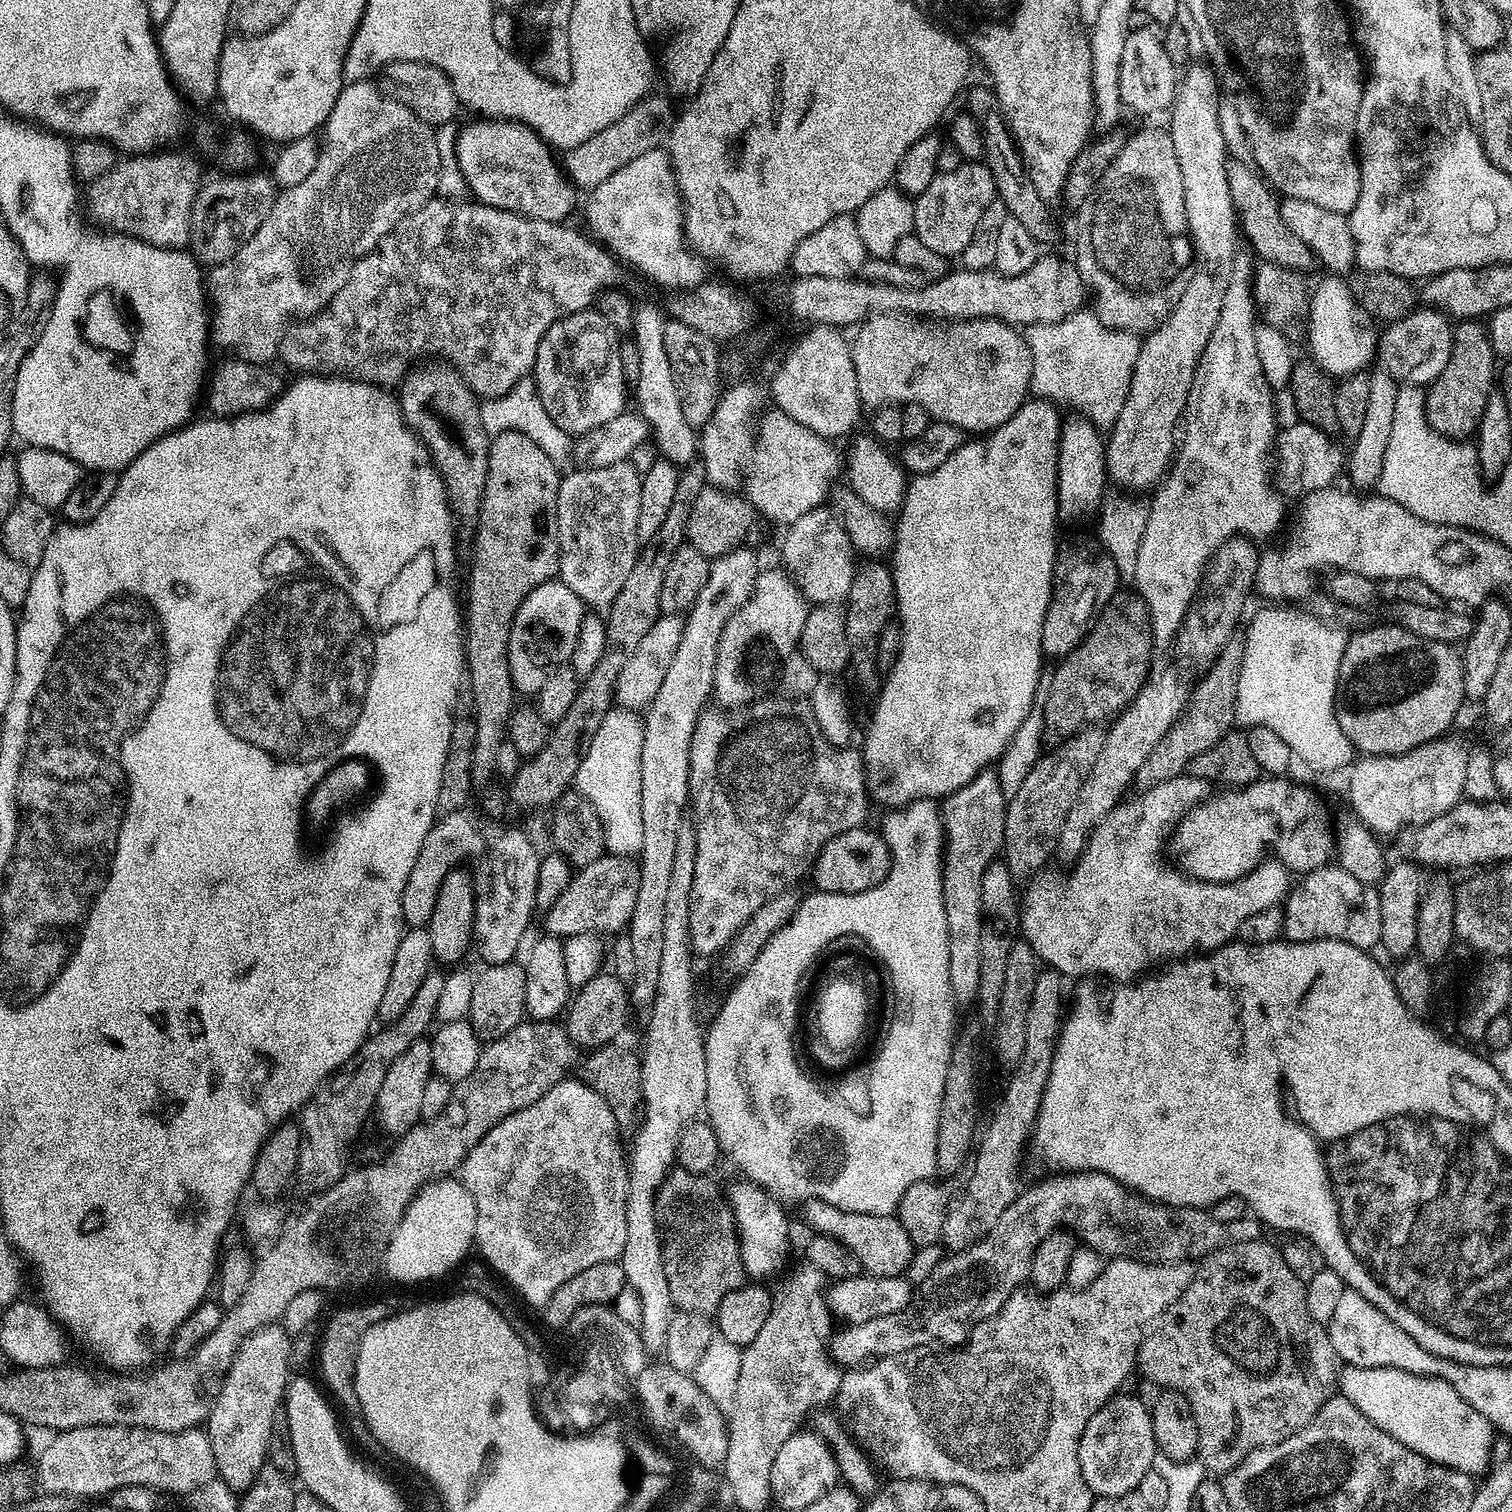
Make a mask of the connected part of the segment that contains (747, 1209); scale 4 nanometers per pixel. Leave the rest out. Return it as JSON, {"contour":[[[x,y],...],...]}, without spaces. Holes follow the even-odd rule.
{"contour":[[[751,1183],[736,1184],[726,1195],[740,1233],[740,1253],[745,1277],[756,1282],[768,1282],[784,1268],[788,1260],[788,1220],[780,1210],[781,1201],[765,1189]],[[780,1203],[780,1204],[779,1204]]]}

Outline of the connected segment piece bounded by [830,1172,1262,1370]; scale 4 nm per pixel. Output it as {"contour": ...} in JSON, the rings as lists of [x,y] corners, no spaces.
{"contour":[[[1077,1172],[1060,1174],[1057,1177],[1057,1180],[1044,1180],[1033,1188],[1025,1187],[1016,1201],[1006,1206],[1006,1214],[1002,1214],[1002,1218],[994,1222],[994,1230],[990,1230],[990,1234],[986,1234],[966,1250],[945,1255],[934,1274],[930,1274],[930,1278],[918,1285],[913,1291],[912,1301],[902,1310],[898,1310],[898,1314],[886,1314],[886,1318],[874,1318],[870,1322],[845,1327],[845,1332],[837,1331],[830,1341],[833,1361],[845,1369],[855,1370],[879,1357],[897,1356],[915,1348],[963,1345],[971,1336],[972,1329],[977,1328],[983,1320],[989,1320],[1000,1313],[1010,1294],[1027,1281],[1030,1258],[1034,1258],[1038,1242],[1042,1242],[1042,1238],[1052,1232],[1067,1230],[1078,1237],[1083,1247],[1091,1248],[1105,1258],[1140,1260],[1143,1264],[1199,1262],[1227,1244],[1259,1240],[1262,1236],[1260,1221],[1251,1215],[1229,1224],[1214,1222],[1212,1215],[1205,1209],[1172,1208],[1168,1204],[1146,1200],[1101,1172]]]}

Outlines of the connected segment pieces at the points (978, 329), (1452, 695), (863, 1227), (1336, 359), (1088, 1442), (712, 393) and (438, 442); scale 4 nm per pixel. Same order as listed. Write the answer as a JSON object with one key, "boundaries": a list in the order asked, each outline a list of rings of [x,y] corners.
{"boundaries":[[[[903,314],[894,316],[875,316],[864,321],[855,329],[856,337],[851,337],[850,345],[854,370],[857,372],[858,394],[861,405],[875,410],[884,404],[917,404],[928,411],[933,421],[941,420],[952,424],[955,428],[961,428],[965,434],[987,434],[998,426],[1002,426],[1012,415],[1024,405],[1030,396],[1030,378],[1032,377],[1032,359],[1030,358],[1030,346],[1024,341],[1023,335],[1013,325],[1004,324],[1001,320],[981,318],[979,320],[954,320],[951,322],[937,322],[931,318],[909,318]]],[[[1387,622],[1381,628],[1368,628],[1365,632],[1360,632],[1357,636],[1354,634],[1348,636],[1348,645],[1342,654],[1342,662],[1338,670],[1336,679],[1336,717],[1338,726],[1346,738],[1350,738],[1353,749],[1357,753],[1370,756],[1397,756],[1403,752],[1414,750],[1418,746],[1428,744],[1432,740],[1441,739],[1444,732],[1456,720],[1456,715],[1460,712],[1460,703],[1465,703],[1464,683],[1462,682],[1462,666],[1464,661],[1461,653],[1453,645],[1443,644],[1442,642],[1430,642],[1426,638],[1418,638],[1414,633],[1407,632],[1405,628],[1397,626],[1395,623]]],[[[821,1200],[803,1201],[804,1220],[818,1236],[829,1236],[837,1240],[846,1250],[858,1258],[861,1269],[870,1276],[904,1276],[908,1271],[914,1245],[910,1234],[900,1225],[895,1215],[879,1216],[878,1214],[858,1214],[857,1212],[841,1212],[839,1208],[830,1206]]],[[[1328,274],[1325,277],[1317,286],[1315,284],[1309,293],[1306,317],[1309,355],[1329,376],[1343,378],[1363,371],[1370,360],[1375,359],[1378,330],[1374,319],[1358,306],[1347,281],[1336,274]]],[[[1117,1395],[1098,1409],[1080,1439],[1078,1462],[1093,1497],[1121,1496],[1134,1490],[1144,1475],[1153,1471],[1158,1455],[1149,1405],[1124,1395]]],[[[665,319],[662,338],[666,342],[666,354],[670,358],[670,370],[674,370],[674,386],[678,386],[678,398],[682,402],[682,414],[686,422],[695,430],[703,428],[704,423],[714,414],[716,403],[720,401],[722,387],[716,379],[722,376],[722,356],[717,341],[706,334],[686,326],[680,320]]],[[[420,362],[404,375],[398,388],[398,403],[405,422],[415,432],[416,439],[424,443],[440,473],[453,517],[461,525],[475,525],[480,519],[480,499],[486,484],[490,443],[489,434],[482,426],[481,401],[476,393],[468,389],[451,364]]]]}

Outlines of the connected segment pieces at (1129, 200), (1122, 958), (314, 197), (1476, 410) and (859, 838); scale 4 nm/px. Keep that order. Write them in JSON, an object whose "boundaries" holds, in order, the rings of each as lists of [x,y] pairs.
{"boundaries":[[[[1163,127],[1144,128],[1141,132],[1136,133],[1133,131],[1129,135],[1126,146],[1122,146],[1122,154],[1118,154],[1118,158],[1114,158],[1114,162],[1106,170],[1106,174],[1102,174],[1102,178],[1096,189],[1090,194],[1090,198],[1086,198],[1086,202],[1078,209],[1077,216],[1080,217],[1076,220],[1076,257],[1074,257],[1074,263],[1084,280],[1085,289],[1091,295],[1092,292],[1096,295],[1096,305],[1094,305],[1096,317],[1107,328],[1113,328],[1119,332],[1147,334],[1152,329],[1159,328],[1161,322],[1174,310],[1174,306],[1178,306],[1178,302],[1182,298],[1182,290],[1186,290],[1186,282],[1190,275],[1189,268],[1194,260],[1194,249],[1188,235],[1188,223],[1186,222],[1186,210],[1184,209],[1182,170],[1178,170],[1178,158],[1174,154],[1172,135]]],[[[1185,774],[1178,778],[1170,778],[1170,782],[1158,782],[1158,786],[1143,789],[1143,791],[1136,795],[1140,796],[1134,797],[1133,800],[1131,798],[1125,799],[1123,802],[1117,804],[1114,810],[1110,810],[1110,814],[1106,814],[1103,822],[1092,831],[1088,845],[1084,847],[1084,851],[1080,853],[1078,859],[1071,865],[1073,867],[1072,873],[1065,880],[1060,876],[1055,876],[1052,872],[1048,872],[1049,870],[1044,870],[1027,881],[1028,889],[1025,892],[1023,889],[1022,903],[1018,908],[1019,931],[1024,931],[1021,932],[1023,939],[1027,940],[1028,945],[1036,951],[1037,957],[1043,963],[1045,960],[1048,963],[1045,965],[1051,971],[1059,972],[1061,977],[1088,976],[1093,972],[1094,975],[1100,976],[1096,978],[1107,978],[1112,982],[1135,982],[1145,974],[1151,973],[1153,970],[1159,969],[1169,962],[1179,962],[1196,953],[1207,954],[1213,948],[1220,948],[1223,944],[1229,943],[1239,933],[1242,922],[1246,922],[1246,918],[1251,918],[1254,914],[1258,914],[1267,908],[1277,907],[1287,897],[1290,891],[1290,873],[1288,867],[1285,864],[1281,864],[1275,858],[1265,860],[1263,864],[1259,864],[1250,874],[1246,874],[1242,878],[1231,880],[1225,884],[1215,884],[1209,880],[1191,879],[1185,873],[1181,872],[1179,867],[1173,866],[1171,863],[1168,865],[1164,861],[1163,852],[1166,852],[1166,837],[1175,829],[1180,819],[1191,808],[1204,803],[1210,795],[1210,785],[1202,778],[1194,778]]],[[[371,79],[353,80],[345,83],[338,94],[338,102],[334,102],[334,110],[330,110],[328,121],[322,126],[324,140],[322,136],[320,157],[314,170],[310,170],[310,174],[306,174],[305,180],[285,187],[277,195],[270,214],[266,214],[266,222],[262,222],[262,226],[258,226],[256,233],[227,262],[211,265],[207,269],[206,296],[210,301],[210,340],[215,347],[217,344],[218,347],[225,348],[228,354],[233,357],[246,360],[249,364],[267,365],[272,362],[268,360],[275,361],[280,351],[280,339],[284,337],[289,324],[297,318],[307,318],[323,310],[334,298],[334,294],[348,281],[348,275],[352,272],[353,265],[358,263],[368,252],[373,252],[376,245],[396,229],[398,221],[437,195],[440,187],[441,166],[433,125],[418,118],[400,100],[388,94],[383,96],[372,83]]],[[[1480,320],[1459,321],[1452,329],[1450,362],[1446,362],[1446,370],[1442,370],[1442,374],[1438,374],[1438,378],[1427,385],[1424,393],[1424,416],[1428,419],[1428,424],[1440,436],[1471,437],[1476,431],[1478,421],[1482,418],[1482,410],[1486,410],[1486,398],[1490,398],[1490,394],[1494,391],[1494,381],[1497,376],[1498,357],[1492,349],[1487,327]]],[[[868,826],[851,828],[824,844],[812,866],[811,879],[816,879],[815,887],[822,892],[834,894],[858,894],[877,888],[886,878],[892,865],[892,855],[879,831],[871,832]]]]}

